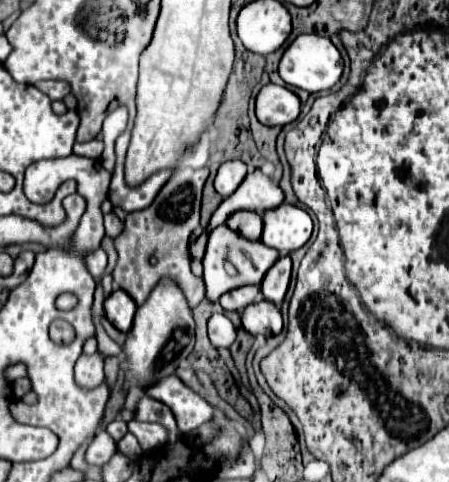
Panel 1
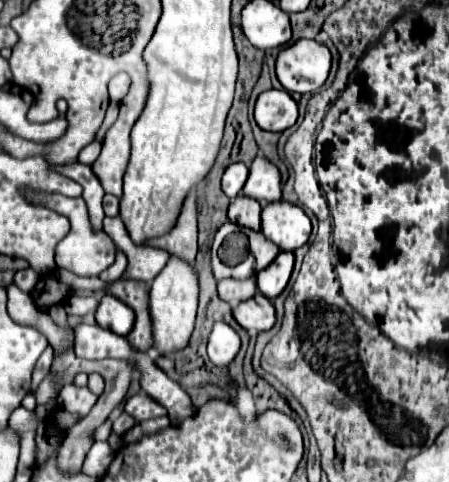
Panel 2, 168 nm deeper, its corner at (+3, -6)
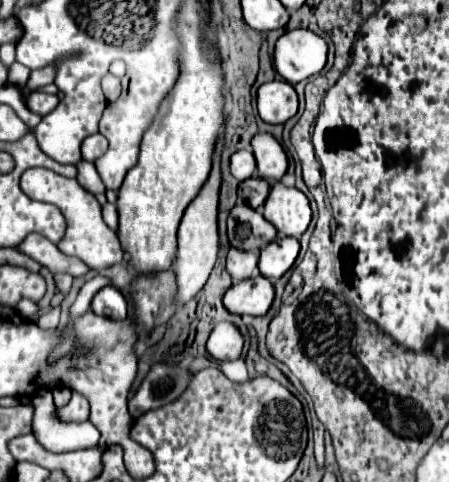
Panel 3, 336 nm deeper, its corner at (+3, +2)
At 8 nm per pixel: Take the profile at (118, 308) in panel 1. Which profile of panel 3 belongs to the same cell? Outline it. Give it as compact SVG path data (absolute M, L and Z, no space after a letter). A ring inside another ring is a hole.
M104 286L92 300L92 310L100 316L114 318L114 320L124 320L128 314L128 304L122 292L114 286Z

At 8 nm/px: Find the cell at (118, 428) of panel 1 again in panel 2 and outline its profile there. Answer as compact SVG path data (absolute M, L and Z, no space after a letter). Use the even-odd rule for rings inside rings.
M122 412L116 420L114 420L114 424L112 424L112 432L116 434L116 436L122 436L126 430L130 430L134 426L134 420L130 420L130 416L126 416L126 412Z

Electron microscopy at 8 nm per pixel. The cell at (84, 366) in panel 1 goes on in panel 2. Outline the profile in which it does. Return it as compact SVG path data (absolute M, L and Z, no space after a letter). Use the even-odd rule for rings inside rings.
M76 384L64 386L58 396L60 406L64 406L64 408L68 408L68 412L76 412L80 416L86 416L90 412L90 408L96 404L96 400L98 400L98 396L92 394L88 386L80 388Z

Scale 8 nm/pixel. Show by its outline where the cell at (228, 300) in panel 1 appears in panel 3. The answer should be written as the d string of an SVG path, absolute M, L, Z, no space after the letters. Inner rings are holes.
M230 248L226 270L232 276L232 282L240 282L258 274L258 252L248 252L240 248Z

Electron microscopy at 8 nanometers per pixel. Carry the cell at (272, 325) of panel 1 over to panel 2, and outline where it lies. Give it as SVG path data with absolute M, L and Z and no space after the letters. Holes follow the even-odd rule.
M258 292L254 298L238 304L238 308L234 310L234 318L244 330L266 332L276 324L276 310L272 302Z

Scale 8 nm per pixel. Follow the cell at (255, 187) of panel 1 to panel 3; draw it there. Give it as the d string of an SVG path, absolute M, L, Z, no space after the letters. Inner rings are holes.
M256 134L252 138L252 148L258 162L256 174L270 182L280 180L288 168L288 160L280 142L272 134Z

